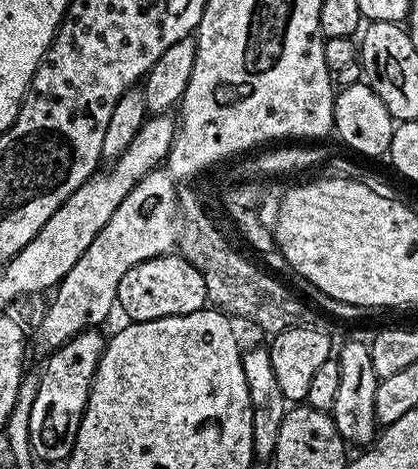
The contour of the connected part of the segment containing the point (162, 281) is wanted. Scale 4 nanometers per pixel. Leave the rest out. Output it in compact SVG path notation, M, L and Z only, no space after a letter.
M170 251L161 257L152 257L131 267L131 271L127 271L127 275L123 275L123 279L119 279L116 304L129 316L126 318L130 322L135 322L163 319L175 315L191 315L191 311L206 308L208 301L209 292L207 291L207 283L203 283L203 275L199 275L199 271L187 258Z

